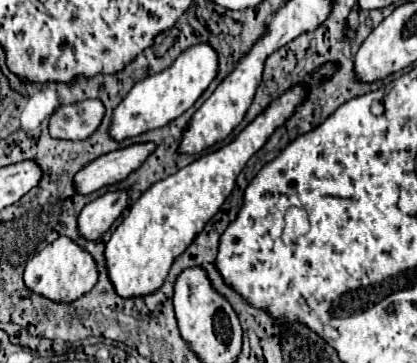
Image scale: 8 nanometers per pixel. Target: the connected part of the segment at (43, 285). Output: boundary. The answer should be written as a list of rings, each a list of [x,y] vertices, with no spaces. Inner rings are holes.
[[[61,236],[55,242],[47,244],[39,254],[35,254],[29,260],[29,264],[25,266],[23,278],[25,278],[25,286],[31,292],[35,292],[39,296],[45,296],[53,302],[67,304],[67,302],[75,302],[77,298],[81,298],[85,292],[89,292],[95,286],[97,264],[83,248],[79,248],[67,236]]]

